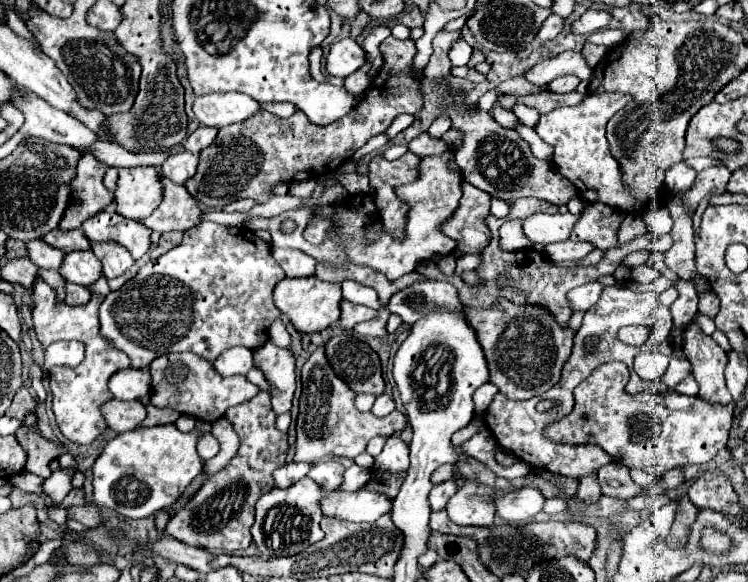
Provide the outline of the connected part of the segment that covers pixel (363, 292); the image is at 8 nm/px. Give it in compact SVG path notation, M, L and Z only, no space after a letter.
M345 280L341 286L343 286L343 298L347 298L347 300L351 300L355 304L371 306L377 311L383 307L383 304L379 302L377 292L373 292L373 288L367 288L367 286L351 282L351 280Z

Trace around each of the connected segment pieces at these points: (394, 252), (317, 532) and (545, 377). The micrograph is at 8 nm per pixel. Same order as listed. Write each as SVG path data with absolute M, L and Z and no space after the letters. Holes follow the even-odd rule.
M445 152L443 156L425 156L421 160L421 168L419 168L419 178L407 186L397 186L395 188L395 194L401 202L405 202L409 206L409 212L407 212L407 222L405 222L405 228L403 228L403 238L395 238L391 234L387 234L387 230L383 228L381 230L381 236L379 240L371 242L371 244L365 244L365 232L369 232L371 228L371 212L353 212L351 216L345 216L345 210L343 212L337 212L335 206L337 204L323 204L323 206L305 206L305 208L299 208L299 210L291 210L291 212L285 212L285 218L291 218L295 224L297 224L297 230L289 236L281 234L279 232L279 226L281 226L281 216L273 216L273 218L247 218L243 222L243 226L251 232L257 232L257 230L269 230L269 234L273 236L273 246L279 246L279 248L297 248L309 256L313 256L317 262L329 262L331 266L339 266L337 264L337 254L345 254L343 256L343 264L361 264L361 266L369 266L373 268L375 272L381 272L383 276L387 276L387 280L397 280L409 272L413 272L417 268L419 262L425 262L425 260L431 260L435 256L447 256L455 250L455 242L447 236L443 236L439 232L439 224L443 220L447 220L457 204L459 204L459 198L461 198L461 176L451 172L447 168L447 162L453 158L453 152ZM319 216L321 220L331 220L335 226L329 228L329 236L323 244L319 246L313 246L309 242L305 242L303 238L303 230L307 228L307 224Z
M303 478L297 484L289 488L273 488L257 502L257 514L255 524L251 528L253 544L259 548L261 556L273 558L273 556L295 556L297 552L303 552L311 544L323 540L323 530L319 528L321 512L319 512L319 486Z
M497 300L489 310L467 310L465 320L475 328L477 340L485 352L491 382L509 400L529 400L541 396L559 382L561 368L573 350L573 330L563 332L553 316L537 306L515 306L509 300Z

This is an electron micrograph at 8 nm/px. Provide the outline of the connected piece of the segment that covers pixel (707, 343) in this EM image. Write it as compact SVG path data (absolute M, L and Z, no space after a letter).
M691 326L683 336L683 352L693 364L693 376L699 384L699 398L715 404L731 402L723 370L727 364L725 350L699 328Z

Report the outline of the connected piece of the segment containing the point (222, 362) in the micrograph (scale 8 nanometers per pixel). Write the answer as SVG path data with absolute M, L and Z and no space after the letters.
M229 348L217 360L213 362L215 370L221 376L233 376L233 374L247 374L253 368L253 352L249 348Z

